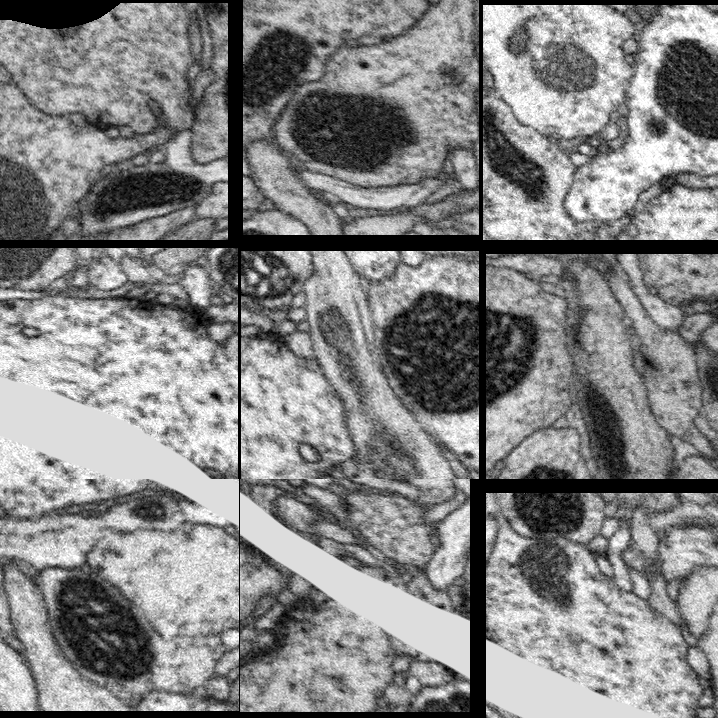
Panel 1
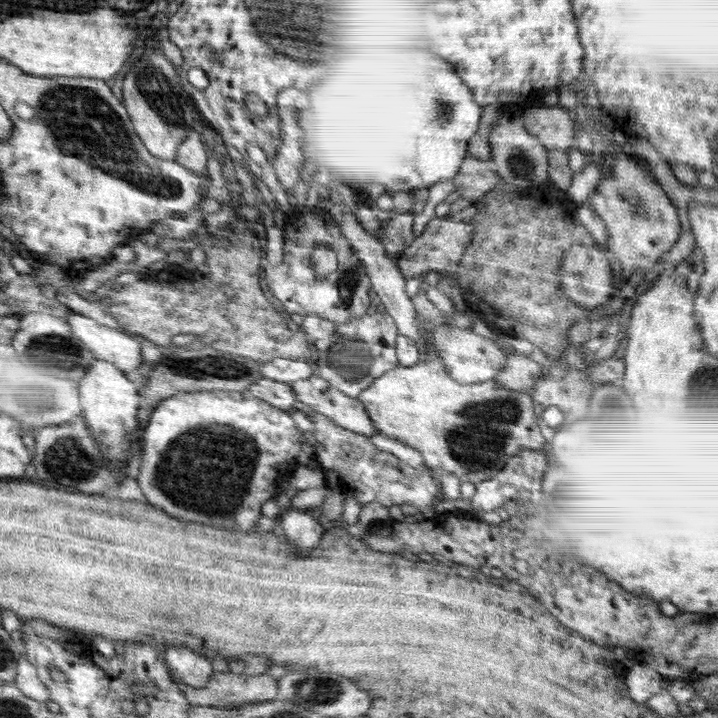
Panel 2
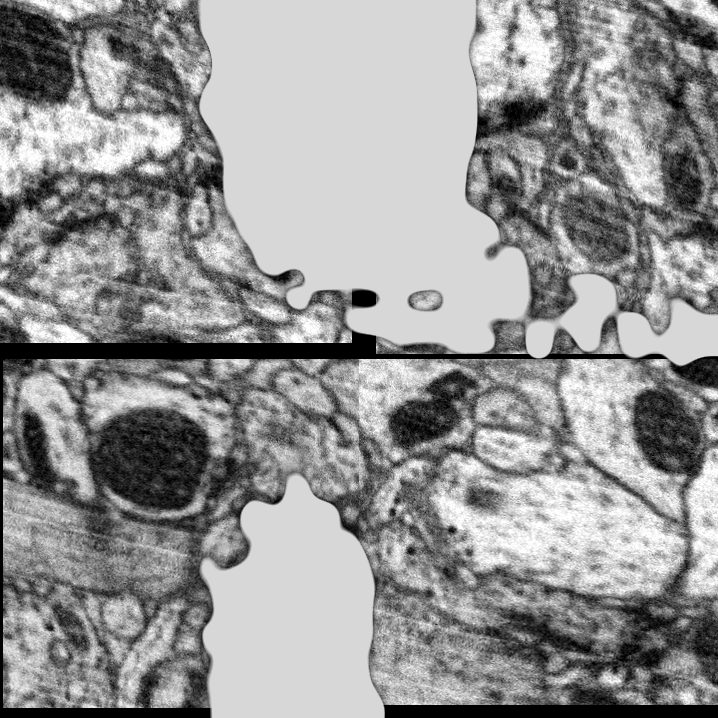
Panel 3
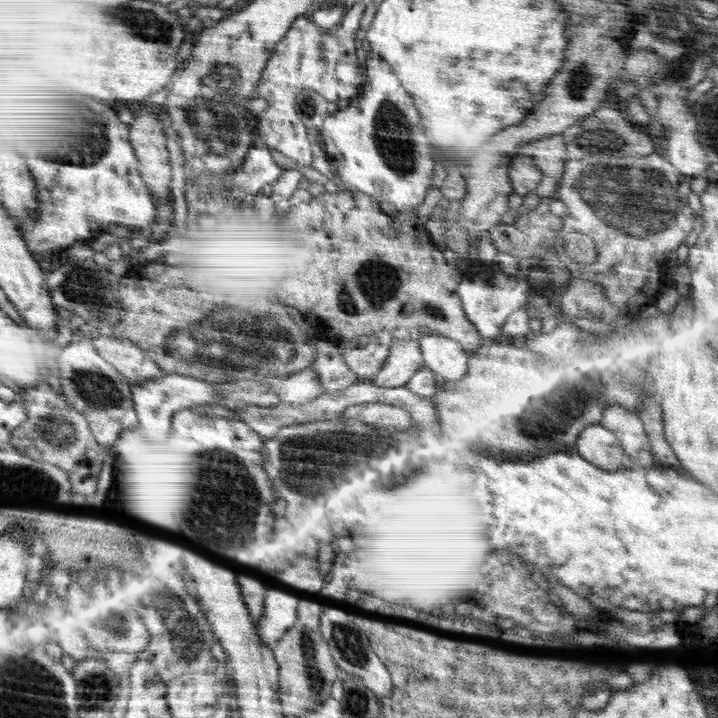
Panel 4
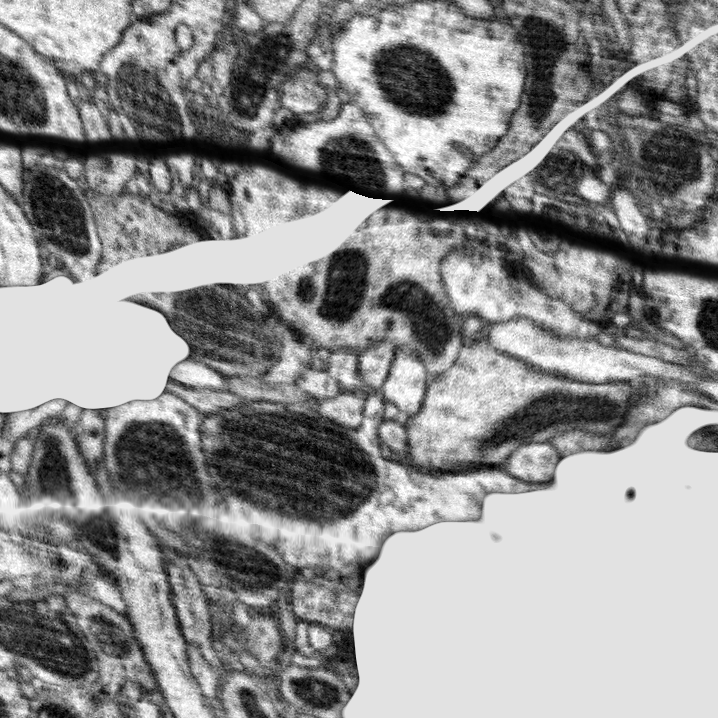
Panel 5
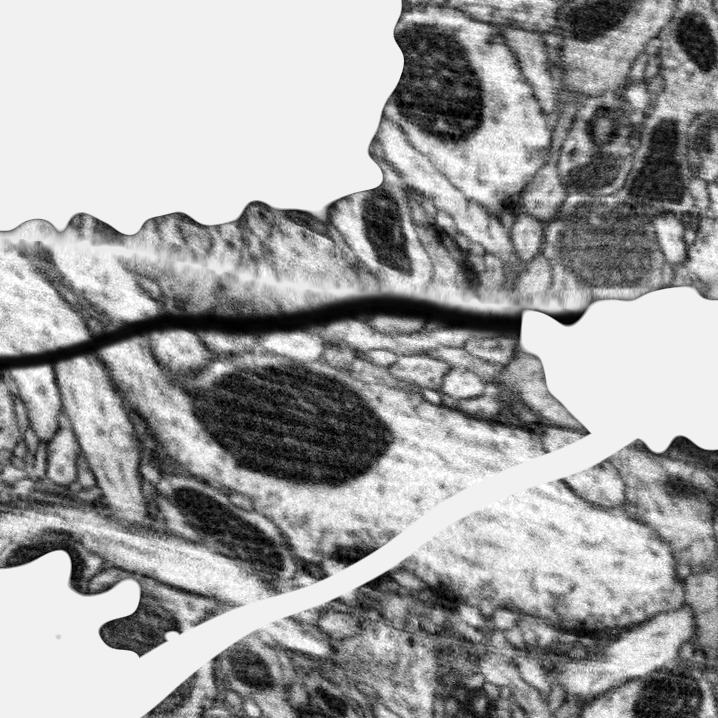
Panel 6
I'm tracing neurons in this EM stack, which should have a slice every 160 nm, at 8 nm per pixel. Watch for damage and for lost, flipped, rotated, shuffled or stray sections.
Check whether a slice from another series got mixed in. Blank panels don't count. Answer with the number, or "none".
1

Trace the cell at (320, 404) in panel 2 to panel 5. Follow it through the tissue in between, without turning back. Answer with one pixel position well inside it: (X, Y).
(348, 411)

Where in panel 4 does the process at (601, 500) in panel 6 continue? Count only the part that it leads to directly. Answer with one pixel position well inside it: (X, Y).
(599, 446)

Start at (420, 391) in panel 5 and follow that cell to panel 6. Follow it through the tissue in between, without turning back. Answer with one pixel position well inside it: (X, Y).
(460, 384)

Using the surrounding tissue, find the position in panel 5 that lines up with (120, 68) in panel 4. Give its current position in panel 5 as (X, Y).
(66, 27)

